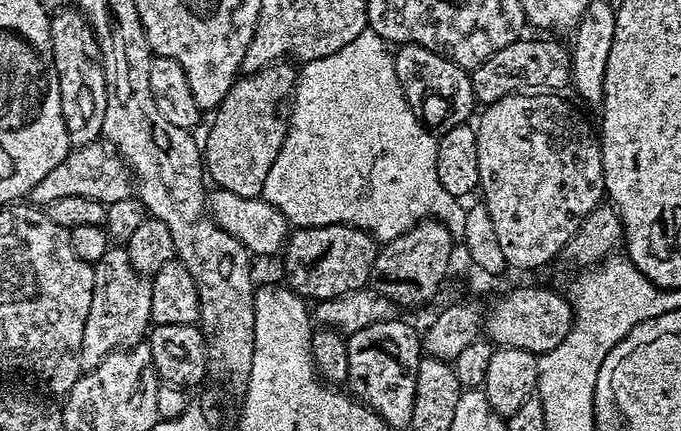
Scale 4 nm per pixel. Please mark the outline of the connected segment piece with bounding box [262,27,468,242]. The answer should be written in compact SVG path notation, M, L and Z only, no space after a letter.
M370 27L365 28L354 42L346 42L342 50L334 50L326 58L309 60L299 69L298 83L295 85L290 101L290 115L288 118L288 133L282 142L282 150L278 150L278 158L274 158L274 166L270 166L270 174L266 174L266 186L264 187L262 198L270 202L288 220L289 225L296 228L317 228L318 226L334 226L335 224L350 224L354 228L361 228L368 232L378 242L387 242L398 238L398 234L406 234L413 226L422 220L436 220L439 224L444 224L446 230L454 238L463 237L466 230L466 214L468 208L465 207L457 197L450 195L438 182L438 146L437 137L429 132L421 124L419 118L410 110L406 98L402 94L402 86L398 82L398 74L394 70L394 56L389 45Z

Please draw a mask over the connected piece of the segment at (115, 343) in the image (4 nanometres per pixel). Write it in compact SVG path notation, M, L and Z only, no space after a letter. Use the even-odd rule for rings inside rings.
M110 246L95 264L94 294L90 298L90 314L82 330L81 373L94 370L110 354L134 348L147 337L152 324L150 294L152 281L130 266L127 247Z

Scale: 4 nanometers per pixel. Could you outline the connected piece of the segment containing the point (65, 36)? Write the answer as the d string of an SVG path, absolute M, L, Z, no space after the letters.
M68 6L57 11L48 21L50 26L50 46L54 54L54 70L58 74L58 90L62 102L62 118L66 122L69 145L81 148L95 144L102 136L102 118L106 118L106 74L102 70L102 54L96 35L83 12Z

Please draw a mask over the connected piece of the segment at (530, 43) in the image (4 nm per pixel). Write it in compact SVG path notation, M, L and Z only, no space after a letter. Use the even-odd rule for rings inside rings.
M521 38L510 46L502 46L498 54L490 54L486 62L471 69L472 85L476 103L487 106L515 92L534 92L537 90L564 90L572 78L572 54L556 40L527 40Z

